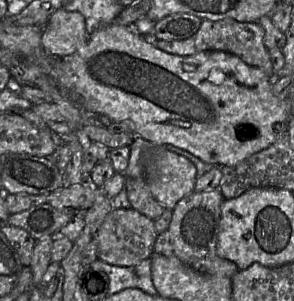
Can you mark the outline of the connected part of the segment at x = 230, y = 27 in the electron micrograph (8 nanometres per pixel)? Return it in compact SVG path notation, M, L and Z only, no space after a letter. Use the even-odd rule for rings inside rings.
M226 18L218 21L202 19L199 30L184 40L154 40L158 49L179 56L192 56L203 51L223 51L239 57L249 66L264 71L266 75L275 79L272 62L268 49L264 45L264 29L258 22L239 22Z

